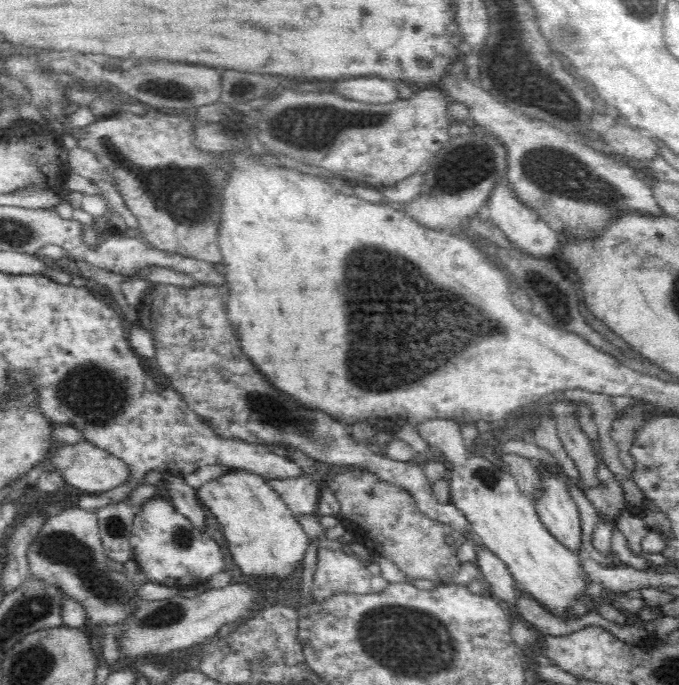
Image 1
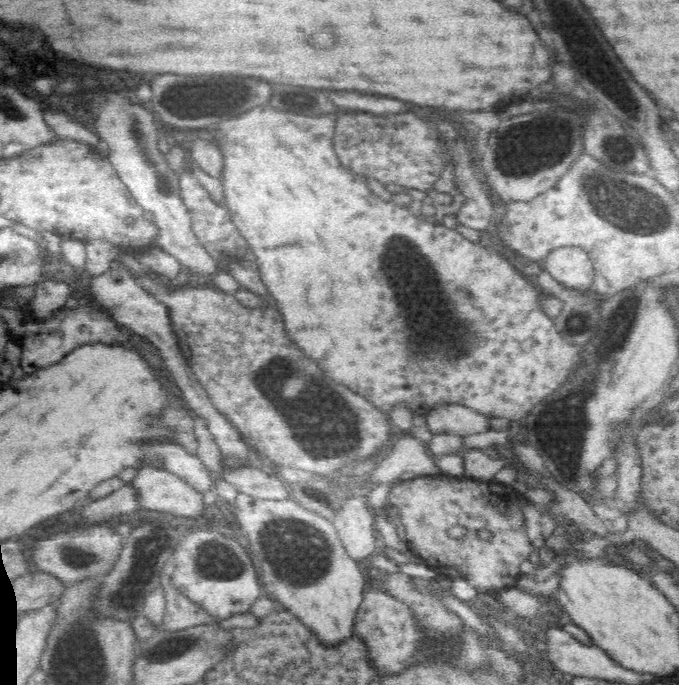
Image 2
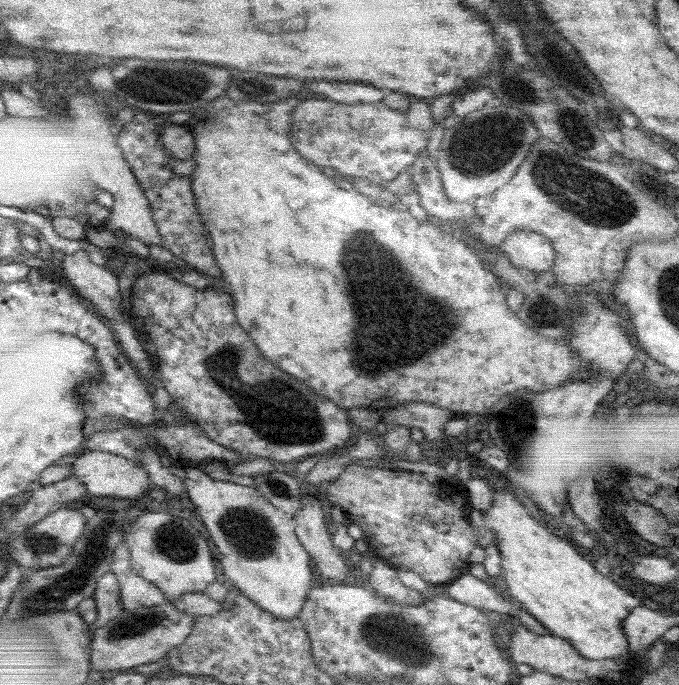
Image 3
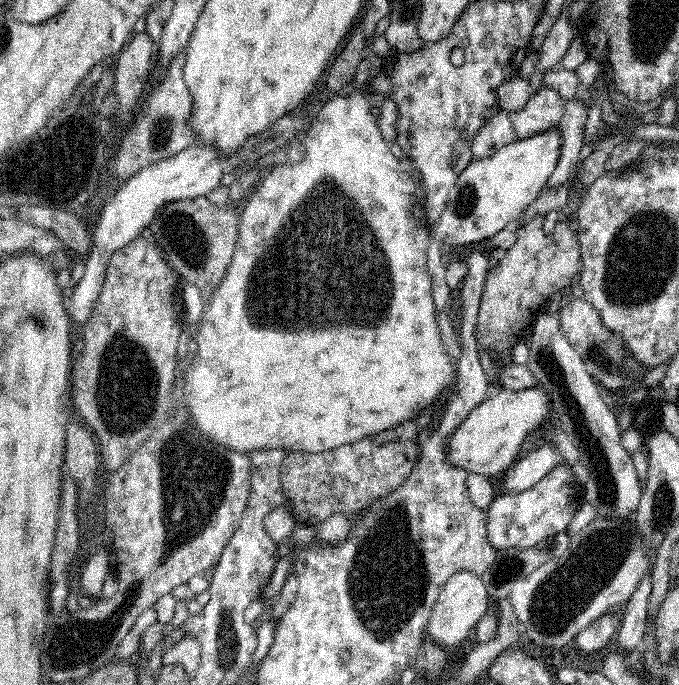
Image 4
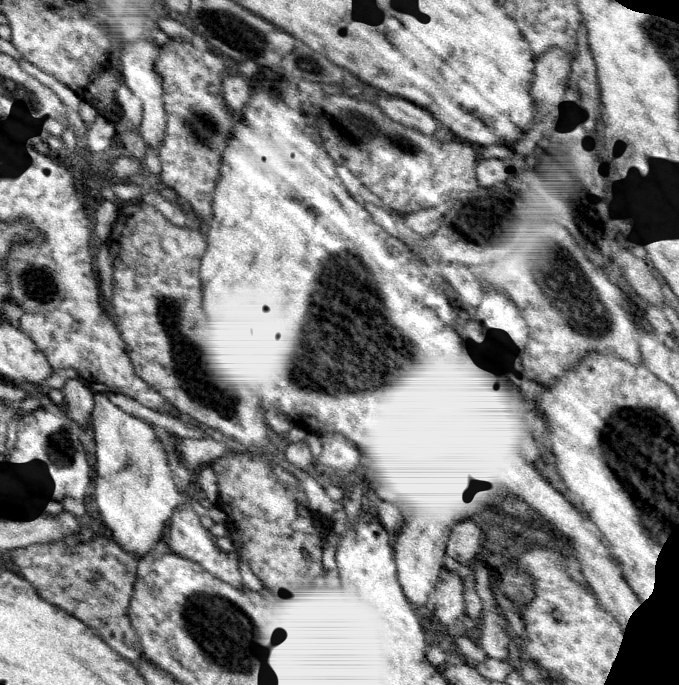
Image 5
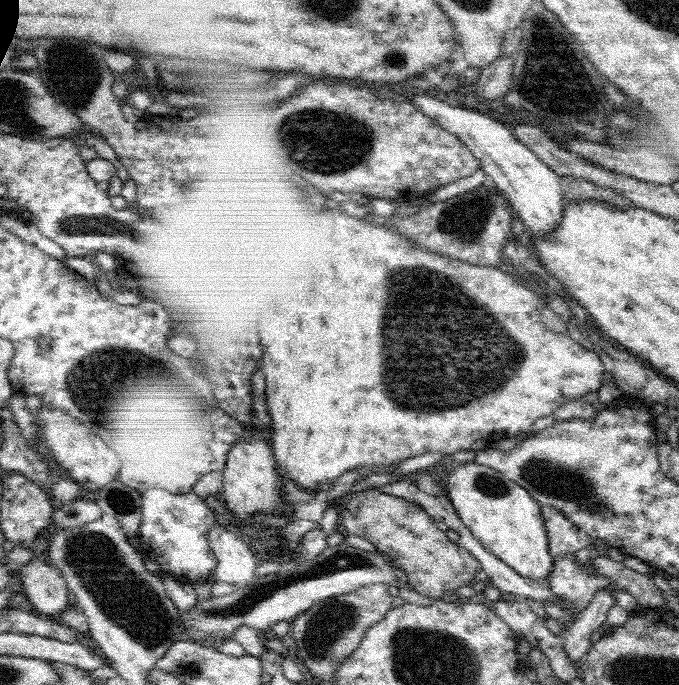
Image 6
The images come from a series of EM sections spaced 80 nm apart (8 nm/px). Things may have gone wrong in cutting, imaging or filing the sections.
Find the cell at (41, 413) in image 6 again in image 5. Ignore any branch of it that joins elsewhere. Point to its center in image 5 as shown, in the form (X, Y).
(13, 354)

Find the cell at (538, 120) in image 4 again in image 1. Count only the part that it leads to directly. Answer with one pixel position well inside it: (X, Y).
(558, 512)

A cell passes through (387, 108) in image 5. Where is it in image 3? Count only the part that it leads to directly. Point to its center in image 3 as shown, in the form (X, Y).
(342, 93)

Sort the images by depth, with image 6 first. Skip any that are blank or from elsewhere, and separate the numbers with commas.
6, 4, 1, 5, 3, 2

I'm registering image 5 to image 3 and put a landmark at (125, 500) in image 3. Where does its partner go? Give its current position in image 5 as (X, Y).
(27, 391)

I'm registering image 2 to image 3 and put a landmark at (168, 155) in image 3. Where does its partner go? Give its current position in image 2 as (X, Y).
(208, 171)

